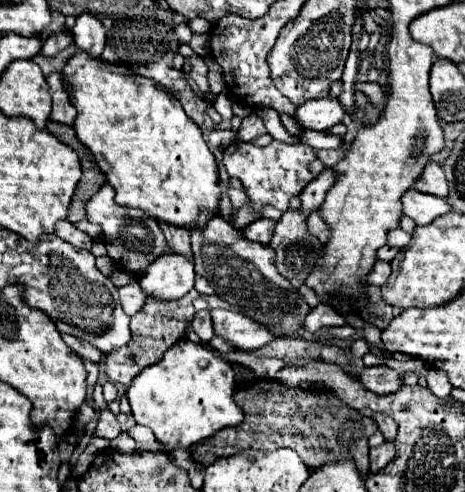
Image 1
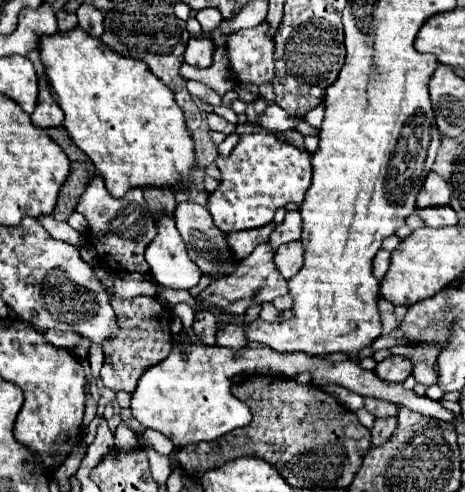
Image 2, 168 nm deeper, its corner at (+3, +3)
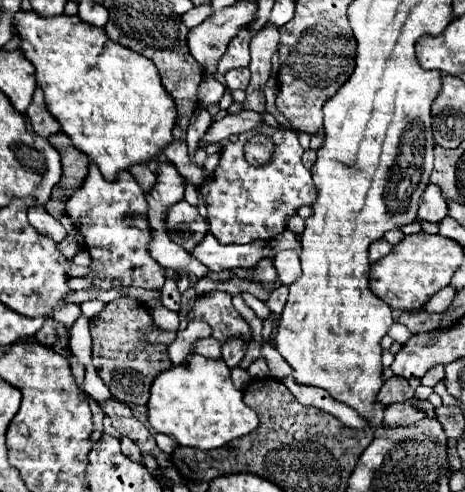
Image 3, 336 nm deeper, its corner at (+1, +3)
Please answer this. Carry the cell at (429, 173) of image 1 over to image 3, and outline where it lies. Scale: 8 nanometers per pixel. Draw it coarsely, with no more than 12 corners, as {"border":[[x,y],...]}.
{"border":[[428,184],[420,198],[418,220],[438,224],[446,218],[446,200]]}

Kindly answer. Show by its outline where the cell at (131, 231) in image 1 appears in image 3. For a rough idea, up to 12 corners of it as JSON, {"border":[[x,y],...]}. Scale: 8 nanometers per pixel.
{"border":[[96,164],[66,216],[92,258],[70,290],[160,290],[148,204]]}

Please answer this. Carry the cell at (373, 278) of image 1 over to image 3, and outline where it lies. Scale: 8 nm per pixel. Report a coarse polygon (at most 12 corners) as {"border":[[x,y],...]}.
{"border":[[384,238],[370,246],[370,262],[384,258],[392,244]]}

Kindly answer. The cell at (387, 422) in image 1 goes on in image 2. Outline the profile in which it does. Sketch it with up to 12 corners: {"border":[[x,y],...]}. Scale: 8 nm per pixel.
{"border":[[366,398],[366,410],[376,418],[396,416],[396,406]]}

